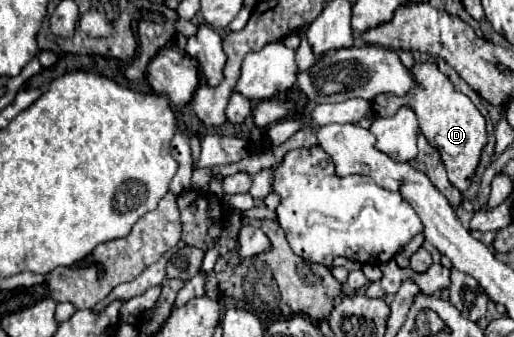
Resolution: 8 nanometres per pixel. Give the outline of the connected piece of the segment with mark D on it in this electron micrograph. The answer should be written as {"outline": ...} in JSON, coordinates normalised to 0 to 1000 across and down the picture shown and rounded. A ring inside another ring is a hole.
{"outline":[[[807,184],[800,202],[800,220],[811,243],[788,285],[768,279],[733,279],[722,303],[726,332],[733,344],[765,344],[780,315],[804,320],[815,356],[819,392],[831,404],[839,427],[846,427],[858,451],[862,487],[870,499],[874,534],[881,552],[889,552],[897,570],[912,558],[912,528],[924,510],[936,445],[947,427],[947,392],[944,392],[944,350],[924,320],[924,309],[897,273],[885,267],[877,237],[850,202],[842,184]]]}

